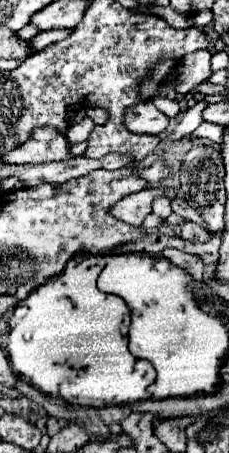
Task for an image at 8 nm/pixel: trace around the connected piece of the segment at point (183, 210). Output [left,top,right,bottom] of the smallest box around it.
[172,198,212,234]

